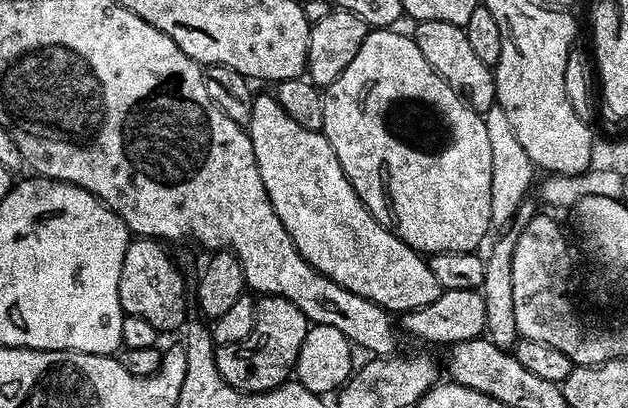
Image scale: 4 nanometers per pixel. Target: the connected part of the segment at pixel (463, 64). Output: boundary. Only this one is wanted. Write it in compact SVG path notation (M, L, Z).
M428 20L419 22L413 27L412 37L416 48L420 48L424 60L432 64L436 73L447 82L457 94L469 102L470 107L479 112L485 112L494 107L498 101L496 96L496 84L494 72L491 67L479 60L476 52L468 44L468 36L463 27L456 24L448 24L444 20Z

